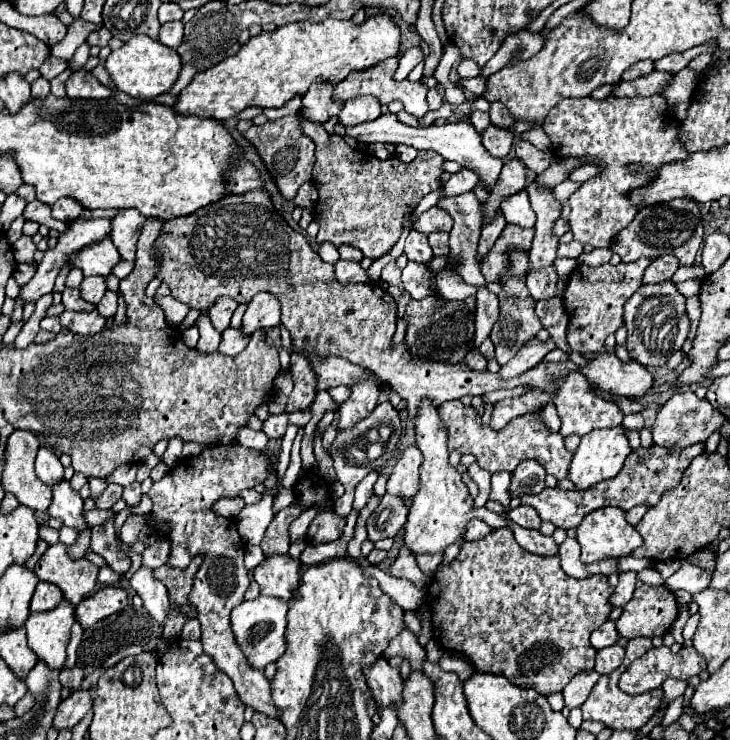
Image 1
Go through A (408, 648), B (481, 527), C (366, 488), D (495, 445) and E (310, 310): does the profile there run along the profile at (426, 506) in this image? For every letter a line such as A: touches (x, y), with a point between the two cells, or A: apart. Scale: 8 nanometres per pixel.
A: apart
B: touches (471, 520)
C: apart
D: touches (445, 427)
E: touches (419, 404)

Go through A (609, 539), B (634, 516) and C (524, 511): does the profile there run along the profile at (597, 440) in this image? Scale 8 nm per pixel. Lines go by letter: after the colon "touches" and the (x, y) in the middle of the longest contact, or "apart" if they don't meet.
A: apart
B: apart
C: apart

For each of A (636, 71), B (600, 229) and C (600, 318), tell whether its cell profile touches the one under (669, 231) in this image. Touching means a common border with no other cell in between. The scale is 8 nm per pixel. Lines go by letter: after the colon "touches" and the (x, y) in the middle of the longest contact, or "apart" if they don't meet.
A: apart
B: touches (624, 227)
C: touches (637, 260)

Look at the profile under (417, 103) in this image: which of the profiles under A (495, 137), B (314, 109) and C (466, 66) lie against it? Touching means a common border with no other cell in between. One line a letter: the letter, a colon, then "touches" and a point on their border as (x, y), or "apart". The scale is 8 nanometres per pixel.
A: apart
B: touches (334, 97)
C: apart

